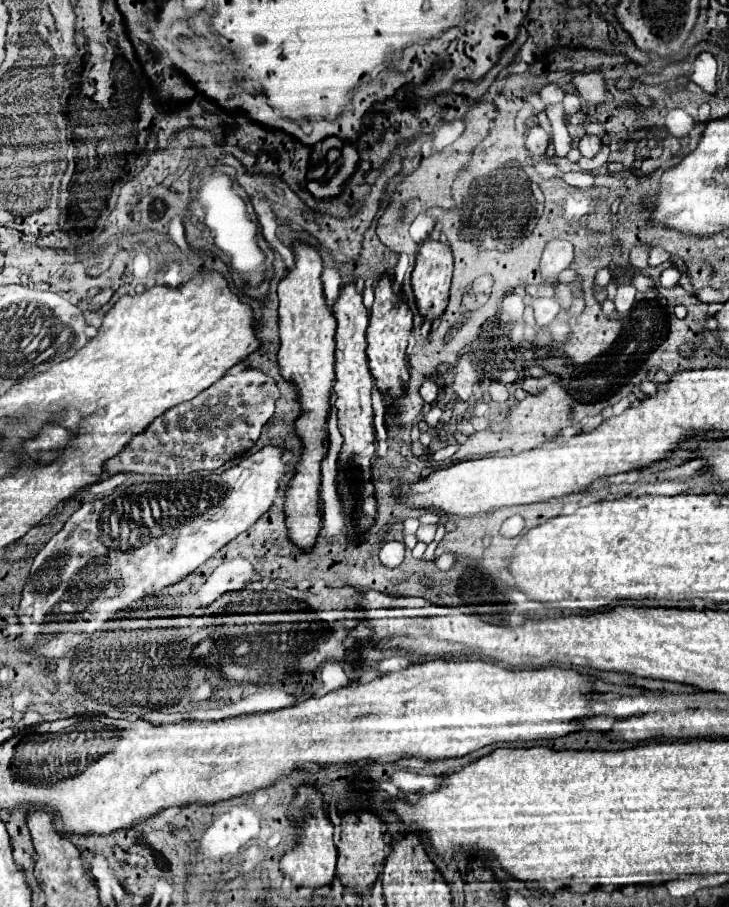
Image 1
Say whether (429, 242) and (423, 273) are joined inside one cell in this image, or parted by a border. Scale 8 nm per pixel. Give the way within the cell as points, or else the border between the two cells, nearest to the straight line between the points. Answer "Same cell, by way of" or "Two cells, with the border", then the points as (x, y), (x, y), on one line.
Same cell, by way of (430, 258)

